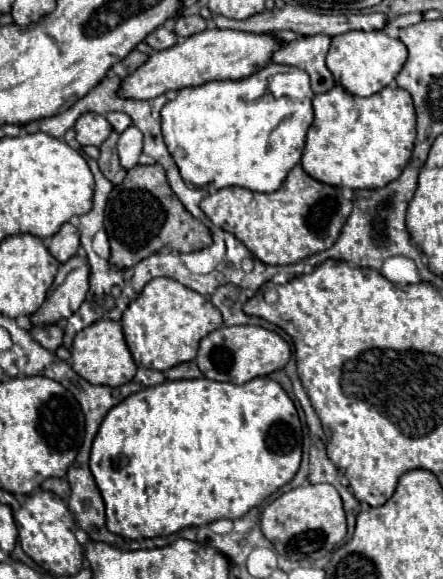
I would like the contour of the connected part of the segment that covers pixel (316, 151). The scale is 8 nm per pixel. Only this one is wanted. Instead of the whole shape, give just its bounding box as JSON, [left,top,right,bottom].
[301,84,415,190]

